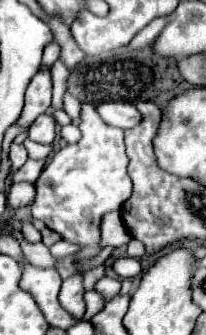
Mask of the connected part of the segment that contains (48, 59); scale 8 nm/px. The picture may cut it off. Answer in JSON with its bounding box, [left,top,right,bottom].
[40,38,60,67]

